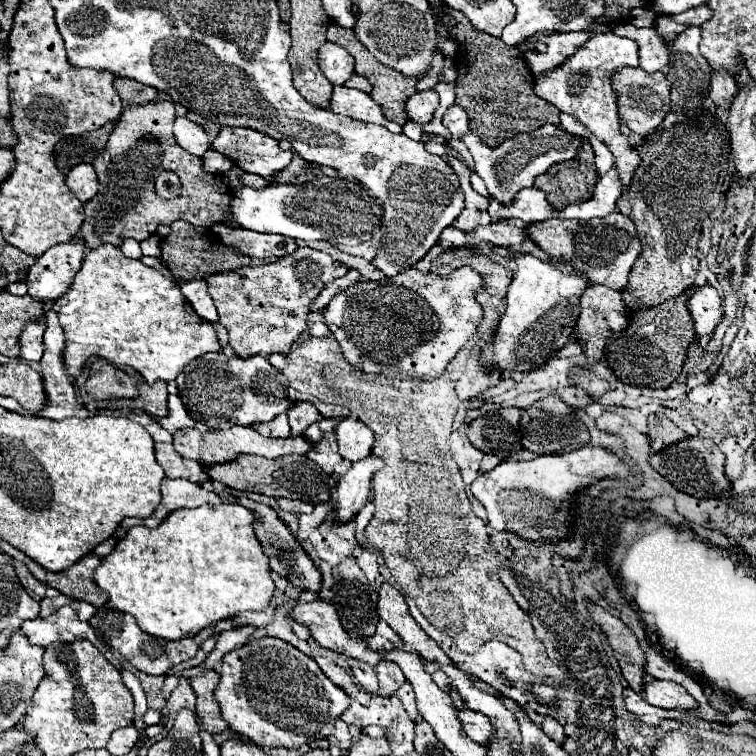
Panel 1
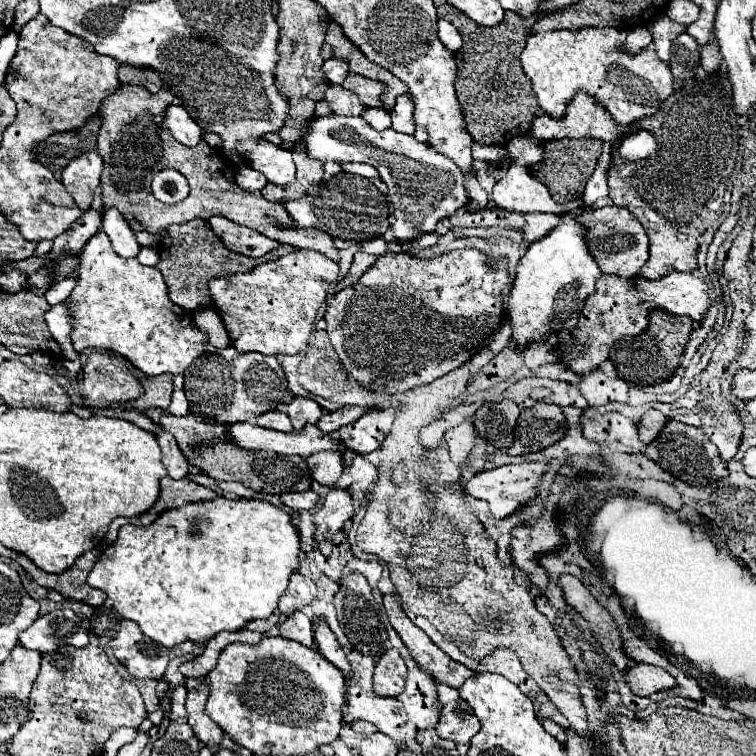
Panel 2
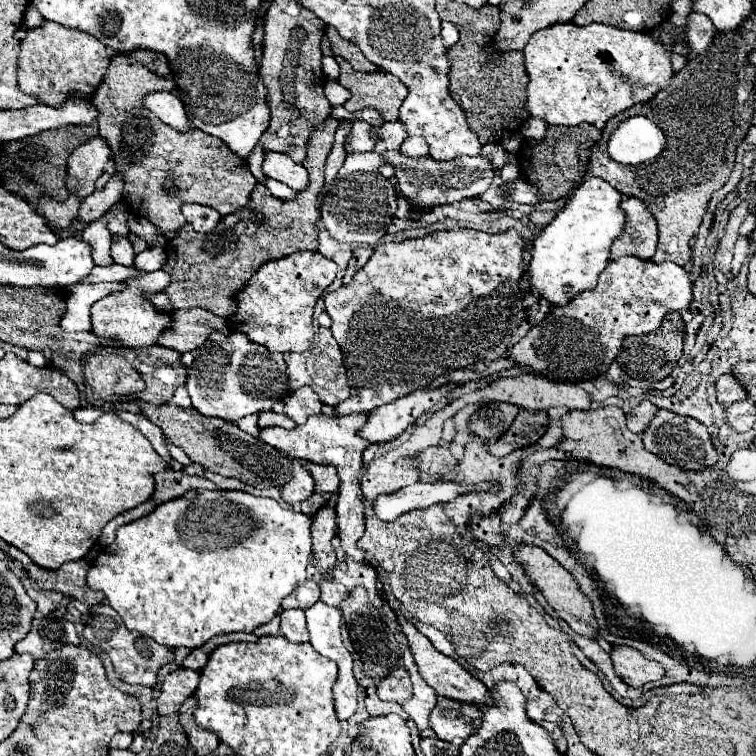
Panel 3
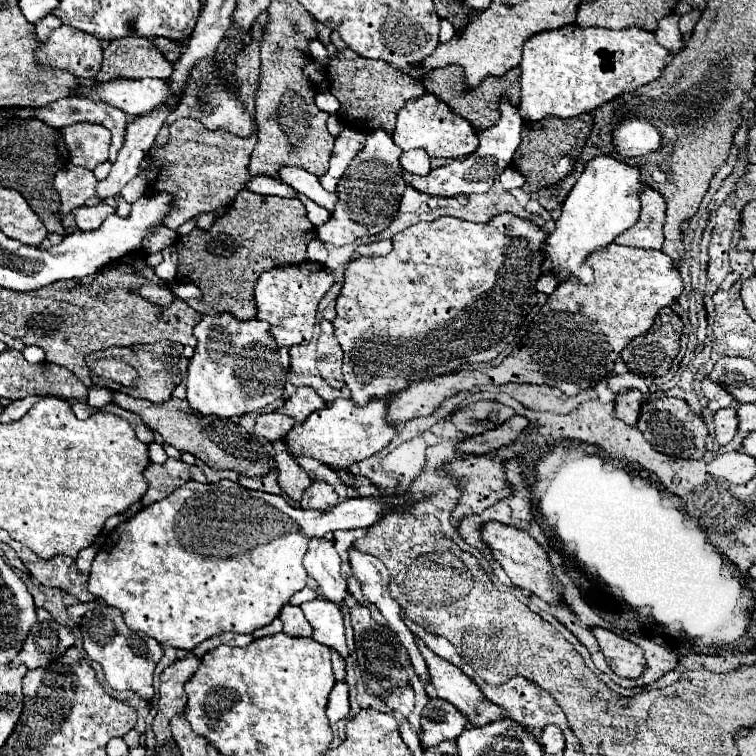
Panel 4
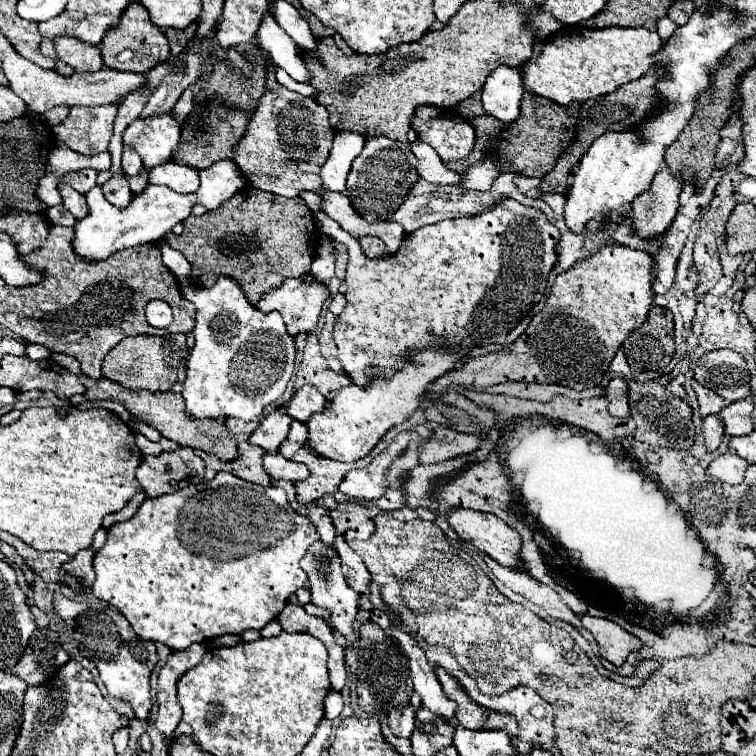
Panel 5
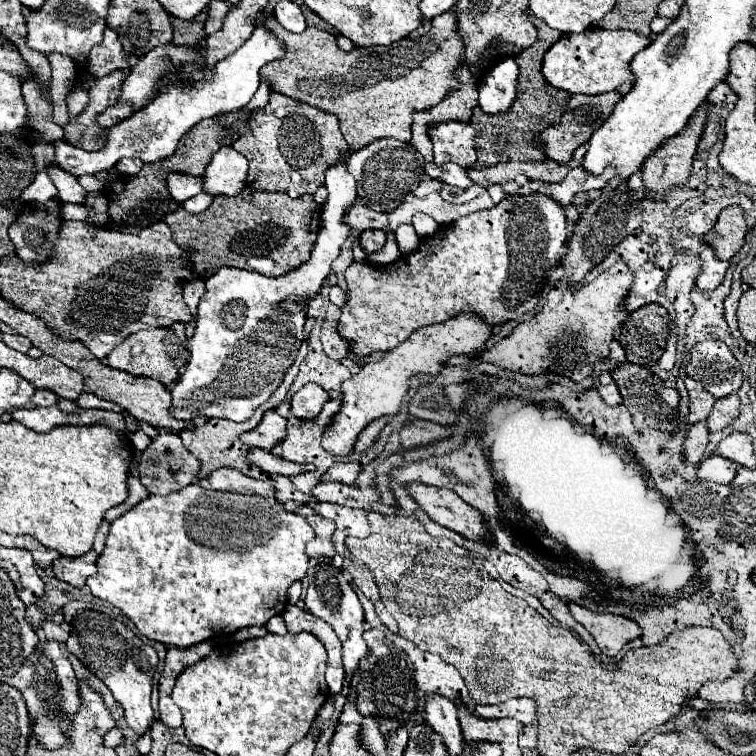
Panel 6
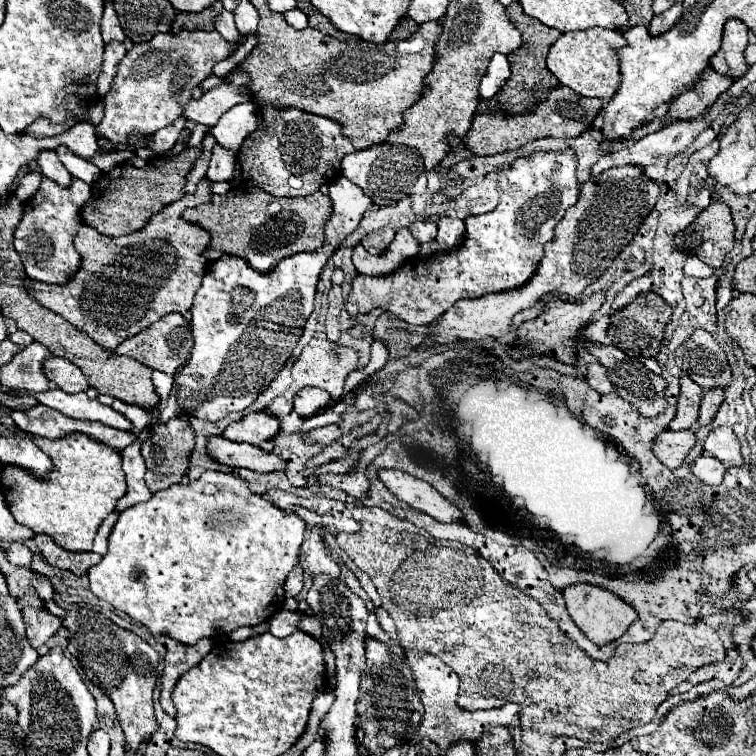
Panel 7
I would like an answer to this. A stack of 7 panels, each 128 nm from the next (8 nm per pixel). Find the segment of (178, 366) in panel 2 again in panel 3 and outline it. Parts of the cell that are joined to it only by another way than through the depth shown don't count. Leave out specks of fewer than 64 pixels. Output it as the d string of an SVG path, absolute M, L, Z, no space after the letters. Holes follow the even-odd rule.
M106 214L100 216L98 220L90 222L84 232L82 238L92 244L92 252L94 252L94 260L98 266L110 266L114 260L110 256L110 232L106 226ZM164 270L142 272L140 278L126 280L128 288L122 292L114 292L98 300L92 306L92 330L102 338L116 338L126 348L146 348L156 344L158 336L168 328L168 314L156 310L146 298L144 292L162 292L170 284L170 274Z

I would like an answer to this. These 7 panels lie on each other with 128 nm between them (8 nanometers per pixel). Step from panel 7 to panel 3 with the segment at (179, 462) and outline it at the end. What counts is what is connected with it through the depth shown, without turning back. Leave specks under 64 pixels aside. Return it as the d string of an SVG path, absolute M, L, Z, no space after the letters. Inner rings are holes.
M166 468L164 472L158 472L154 474L154 480L156 480L156 488L154 488L154 494L140 506L116 516L114 520L110 520L104 530L102 530L102 544L112 544L114 540L114 532L118 526L126 524L126 522L132 522L132 520L138 520L142 518L144 514L150 514L158 504L162 502L168 502L168 500L174 500L178 496L182 496L186 490L200 490L200 488L208 488L208 490L216 490L216 484L202 478L202 476L190 476L186 474L184 470L172 470L172 468Z

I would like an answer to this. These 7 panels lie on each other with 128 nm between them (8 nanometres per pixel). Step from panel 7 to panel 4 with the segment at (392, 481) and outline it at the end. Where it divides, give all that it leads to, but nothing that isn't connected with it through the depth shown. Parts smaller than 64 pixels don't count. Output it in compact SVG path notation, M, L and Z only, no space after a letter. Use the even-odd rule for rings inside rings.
M490 520L486 522L482 528L480 528L480 536L482 540L488 544L488 548L492 550L496 562L506 570L506 574L512 578L512 584L514 586L520 586L520 588L526 588L530 590L532 594L540 596L542 600L548 600L552 604L560 604L562 602L562 596L560 596L560 586L554 582L552 578L552 566L550 566L550 560L546 556L546 552L542 550L542 546L530 538L524 530L518 530L518 528L512 528L512 526L506 526L498 520Z

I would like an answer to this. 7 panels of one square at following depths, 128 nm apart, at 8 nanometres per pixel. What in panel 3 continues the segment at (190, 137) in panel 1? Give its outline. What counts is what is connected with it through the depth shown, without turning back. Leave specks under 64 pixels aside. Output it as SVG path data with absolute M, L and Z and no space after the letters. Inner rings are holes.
M148 92L142 100L144 100L144 108L154 112L164 124L180 132L190 128L184 106L174 92Z

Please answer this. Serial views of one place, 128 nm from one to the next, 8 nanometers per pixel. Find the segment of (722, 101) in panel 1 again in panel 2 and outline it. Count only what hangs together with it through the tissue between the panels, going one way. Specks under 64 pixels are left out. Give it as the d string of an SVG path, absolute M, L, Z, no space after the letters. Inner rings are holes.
M716 38L710 40L706 46L700 46L700 64L702 64L702 68L704 68L706 72L714 72L714 70L720 68L722 56L720 56Z

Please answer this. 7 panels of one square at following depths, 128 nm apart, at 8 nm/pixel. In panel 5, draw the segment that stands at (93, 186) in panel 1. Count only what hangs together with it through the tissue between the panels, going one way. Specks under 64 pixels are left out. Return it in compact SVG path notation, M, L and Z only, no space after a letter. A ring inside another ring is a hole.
M104 104L90 108L72 106L68 118L58 126L54 126L52 132L74 152L88 156L106 152L112 138L116 108L118 104Z

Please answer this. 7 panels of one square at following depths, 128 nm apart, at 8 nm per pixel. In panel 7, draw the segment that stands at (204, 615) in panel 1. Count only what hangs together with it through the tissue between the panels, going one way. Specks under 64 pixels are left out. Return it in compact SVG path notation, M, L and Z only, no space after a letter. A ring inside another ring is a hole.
M204 472L196 482L192 482L192 484L172 484L170 488L166 488L162 492L154 492L150 500L134 504L120 514L120 518L118 518L112 534L110 534L106 556L96 566L92 566L88 570L90 588L100 600L112 604L116 610L126 612L130 618L144 624L154 636L170 634L172 638L182 640L184 644L196 644L202 638L226 636L236 628L254 626L254 624L260 624L264 620L270 620L272 614L282 610L282 606L284 606L284 580L286 580L288 572L292 570L292 566L298 564L298 550L300 550L302 540L304 540L304 530L306 530L306 524L300 516L284 514L272 502L250 492L250 488L238 476L232 476L228 472L226 474L224 472Z

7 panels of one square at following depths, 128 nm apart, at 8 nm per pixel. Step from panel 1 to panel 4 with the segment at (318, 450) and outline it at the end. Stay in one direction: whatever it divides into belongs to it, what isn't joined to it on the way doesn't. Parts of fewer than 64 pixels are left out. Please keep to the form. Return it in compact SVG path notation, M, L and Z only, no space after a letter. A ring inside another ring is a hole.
M314 480L312 486L304 492L304 496L300 500L302 508L316 508L320 512L330 510L336 504L338 504L338 496L336 496L334 488L326 482L320 482L320 480Z

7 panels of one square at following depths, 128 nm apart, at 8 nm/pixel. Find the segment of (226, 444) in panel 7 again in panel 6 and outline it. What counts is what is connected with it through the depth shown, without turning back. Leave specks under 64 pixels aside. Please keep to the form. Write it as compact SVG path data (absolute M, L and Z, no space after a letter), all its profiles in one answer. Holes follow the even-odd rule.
M252 448L252 450L248 450L246 460L248 460L250 464L256 464L260 470L264 470L264 472L268 472L268 474L276 472L276 474L292 476L292 474L300 474L300 472L304 472L304 470L314 470L312 464L310 464L310 466L300 466L300 464L288 462L288 460L284 460L284 458L280 458L280 456L274 456L272 452L262 450L262 448Z

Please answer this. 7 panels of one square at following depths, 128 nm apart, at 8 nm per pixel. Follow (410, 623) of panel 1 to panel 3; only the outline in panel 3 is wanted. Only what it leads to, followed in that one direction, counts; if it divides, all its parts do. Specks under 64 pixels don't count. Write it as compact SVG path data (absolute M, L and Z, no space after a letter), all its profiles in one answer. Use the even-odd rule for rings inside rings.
M396 612L396 614L398 614L398 622L400 622L400 626L404 628L404 634L406 634L406 638L408 638L412 656L414 656L414 660L416 660L416 664L418 664L418 672L420 672L420 676L426 680L426 684L432 686L432 688L436 690L436 694L438 694L438 696L444 696L444 698L452 698L452 700L468 702L468 704L478 704L478 706L486 704L486 700L488 700L488 688L486 688L480 680L476 680L468 670L464 670L456 660L452 660L452 658L440 654L440 652L426 640L426 636L422 636L400 612Z

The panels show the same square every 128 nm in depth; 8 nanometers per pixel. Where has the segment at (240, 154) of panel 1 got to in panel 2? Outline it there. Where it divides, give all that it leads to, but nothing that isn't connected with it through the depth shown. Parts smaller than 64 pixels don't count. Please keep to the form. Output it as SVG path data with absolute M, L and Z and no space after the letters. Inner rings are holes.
M260 138L258 146L252 152L248 152L246 160L254 170L262 172L268 178L268 182L272 182L272 184L286 186L286 184L294 182L296 166L294 166L290 150L284 150L276 144Z

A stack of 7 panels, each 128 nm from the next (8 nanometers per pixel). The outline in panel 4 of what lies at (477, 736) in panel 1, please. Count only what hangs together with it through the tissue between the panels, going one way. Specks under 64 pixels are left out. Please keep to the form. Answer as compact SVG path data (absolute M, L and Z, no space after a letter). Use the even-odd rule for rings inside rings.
M430 698L422 710L422 748L438 746L444 740L456 740L468 726L468 720L448 702Z

